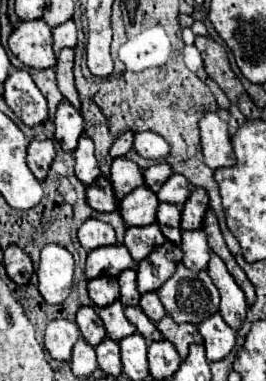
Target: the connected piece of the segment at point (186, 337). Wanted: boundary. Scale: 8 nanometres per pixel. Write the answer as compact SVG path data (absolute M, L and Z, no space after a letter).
M166 315L160 323L158 323L158 329L162 331L164 339L172 341L180 353L182 359L186 359L188 355L188 347L192 343L202 343L202 335L198 333L196 325L192 323L174 323L174 319L170 315Z

